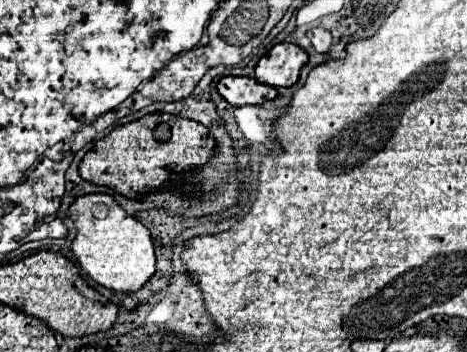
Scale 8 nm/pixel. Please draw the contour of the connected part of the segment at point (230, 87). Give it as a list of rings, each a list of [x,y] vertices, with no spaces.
[[[222,77],[218,83],[218,91],[234,107],[262,105],[264,101],[278,95],[276,87],[258,83],[252,77]]]

